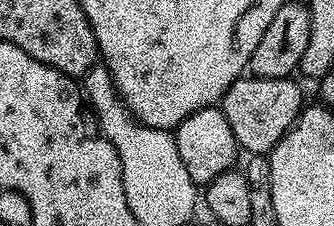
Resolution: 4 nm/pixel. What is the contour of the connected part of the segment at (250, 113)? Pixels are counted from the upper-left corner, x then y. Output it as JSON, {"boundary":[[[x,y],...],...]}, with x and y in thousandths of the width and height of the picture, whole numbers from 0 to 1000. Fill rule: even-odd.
{"boundary":[[[731,332],[704,354],[668,425],[662,473],[704,597],[707,642],[740,681],[808,681],[841,611],[883,553],[913,473],[907,407],[871,345],[781,345]]]}

